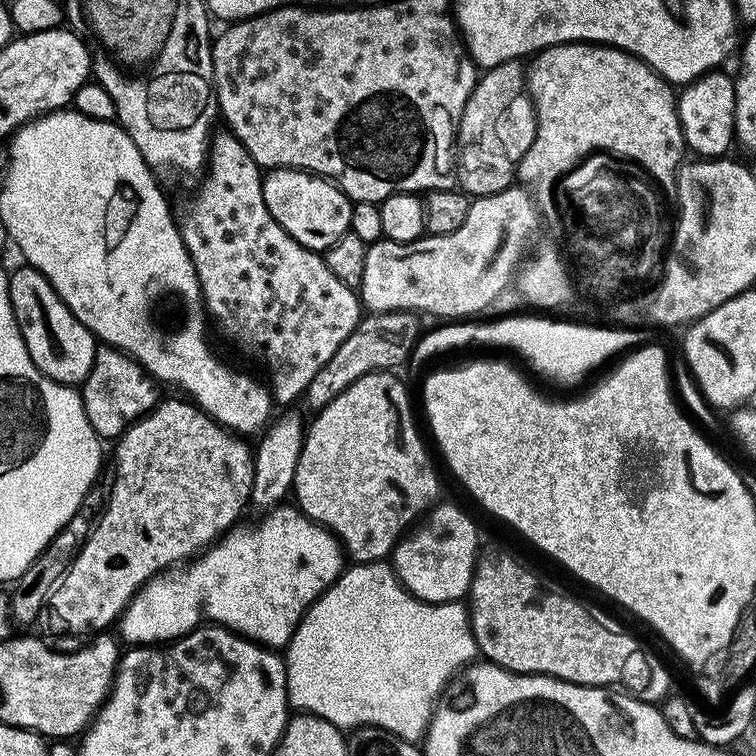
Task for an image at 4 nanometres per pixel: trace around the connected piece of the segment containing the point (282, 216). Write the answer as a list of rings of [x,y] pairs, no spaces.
[[[277,168],[264,176],[264,197],[274,222],[278,222],[294,242],[312,252],[328,253],[352,230],[353,201],[333,181],[323,176],[293,168]]]

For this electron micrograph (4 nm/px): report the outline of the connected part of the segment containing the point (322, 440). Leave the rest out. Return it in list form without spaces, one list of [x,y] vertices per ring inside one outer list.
[[[391,371],[375,372],[372,375],[364,376],[354,382],[340,396],[336,396],[324,409],[317,411],[314,417],[316,417],[316,421],[313,424],[311,421],[304,437],[304,449],[302,450],[304,464],[298,462],[298,470],[296,471],[294,500],[296,496],[297,501],[295,500],[295,503],[300,506],[304,506],[304,503],[316,503],[318,507],[325,508],[328,511],[328,516],[319,517],[318,523],[336,535],[336,539],[343,544],[345,553],[351,559],[353,556],[353,561],[356,564],[378,564],[387,561],[395,553],[396,545],[404,539],[406,533],[413,526],[408,523],[408,520],[384,520],[382,517],[415,516],[417,520],[420,520],[436,504],[436,499],[442,493],[442,486],[440,486],[440,484],[442,485],[441,477],[438,475],[433,461],[428,461],[428,452],[424,449],[423,442],[420,441],[420,432],[416,429],[415,418],[412,417],[412,404],[408,401],[408,392],[404,389],[403,382]]]

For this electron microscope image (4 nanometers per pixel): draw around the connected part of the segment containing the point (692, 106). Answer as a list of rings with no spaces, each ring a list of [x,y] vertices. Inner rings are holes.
[[[717,70],[701,80],[687,85],[679,93],[678,107],[680,110],[680,121],[684,131],[684,143],[689,153],[697,152],[697,157],[704,160],[718,160],[729,155],[728,152],[734,148],[734,137],[736,134],[736,80],[727,76],[727,71]]]

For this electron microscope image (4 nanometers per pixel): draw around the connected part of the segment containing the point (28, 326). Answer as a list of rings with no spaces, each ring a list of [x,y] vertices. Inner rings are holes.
[[[21,266],[16,273],[11,273],[8,285],[12,309],[34,366],[38,366],[43,376],[65,384],[67,388],[83,386],[96,365],[96,337],[86,330],[86,326],[82,326],[82,322],[78,322],[78,318],[74,318],[70,306],[62,302],[54,286],[50,286],[38,269]]]

